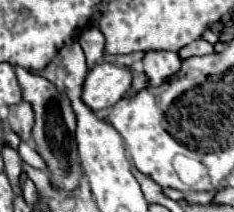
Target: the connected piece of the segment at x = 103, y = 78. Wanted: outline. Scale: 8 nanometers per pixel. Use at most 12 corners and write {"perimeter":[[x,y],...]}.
{"perimeter":[[107,62],[85,76],[81,98],[93,112],[117,104],[133,76]]}

